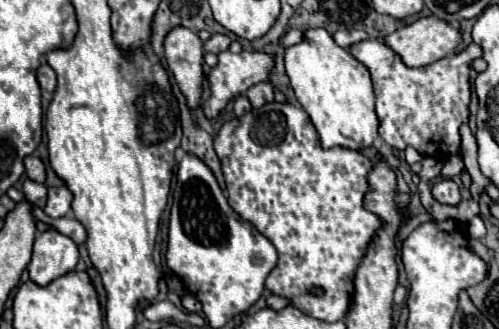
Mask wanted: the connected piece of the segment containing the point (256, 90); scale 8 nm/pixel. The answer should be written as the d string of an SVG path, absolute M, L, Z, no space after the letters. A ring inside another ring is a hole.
M257 83L257 85L253 85L245 93L245 97L249 99L249 103L251 103L253 109L259 109L265 103L271 103L273 101L273 85L269 85L269 83Z

